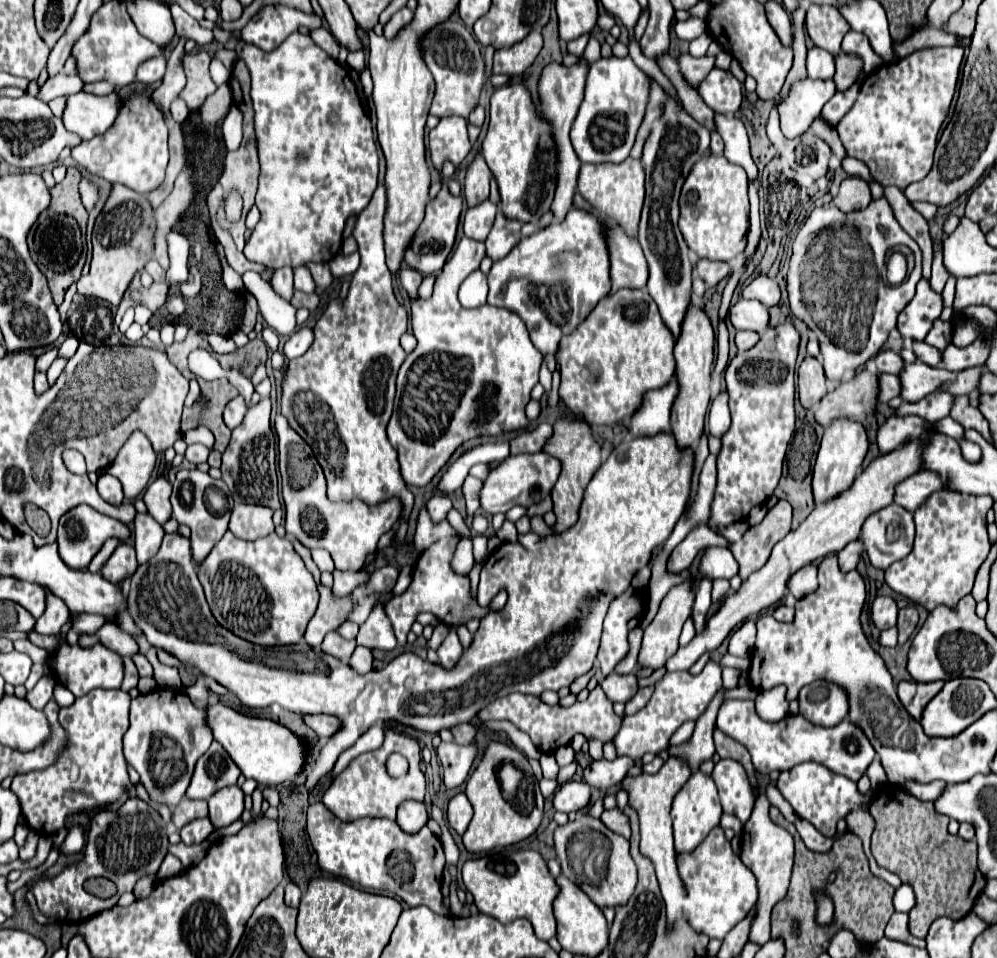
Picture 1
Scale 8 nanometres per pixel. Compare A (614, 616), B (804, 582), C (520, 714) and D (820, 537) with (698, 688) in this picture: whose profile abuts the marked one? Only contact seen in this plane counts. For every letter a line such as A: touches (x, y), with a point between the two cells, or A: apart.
A: apart
B: apart
C: touches (617, 731)
D: touches (677, 670)

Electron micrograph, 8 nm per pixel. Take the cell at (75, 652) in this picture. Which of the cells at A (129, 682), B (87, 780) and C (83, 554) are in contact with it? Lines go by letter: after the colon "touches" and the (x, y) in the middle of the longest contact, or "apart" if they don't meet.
A: touches (123, 672)
B: touches (96, 688)
C: apart

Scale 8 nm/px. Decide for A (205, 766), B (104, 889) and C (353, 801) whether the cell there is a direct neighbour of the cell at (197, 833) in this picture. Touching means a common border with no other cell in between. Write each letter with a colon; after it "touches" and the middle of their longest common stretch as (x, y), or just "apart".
A: apart
B: apart
C: apart

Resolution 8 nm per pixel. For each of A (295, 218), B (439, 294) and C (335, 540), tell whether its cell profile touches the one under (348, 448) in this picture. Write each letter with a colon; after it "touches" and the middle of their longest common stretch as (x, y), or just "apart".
A: touches (369, 201)
B: touches (387, 425)
C: touches (325, 475)

